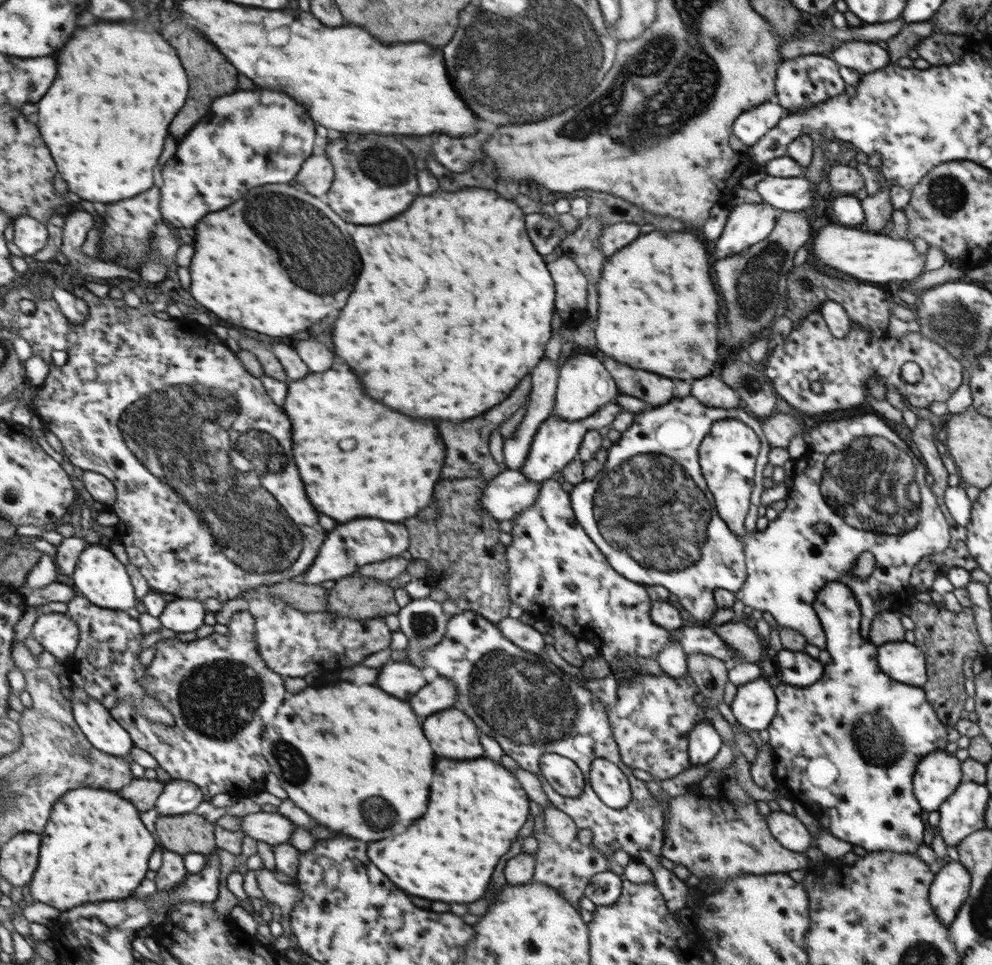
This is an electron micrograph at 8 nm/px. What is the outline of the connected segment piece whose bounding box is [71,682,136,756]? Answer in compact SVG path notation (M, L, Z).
M74 682L72 708L76 722L95 748L113 756L127 756L136 748L128 729L104 704Z

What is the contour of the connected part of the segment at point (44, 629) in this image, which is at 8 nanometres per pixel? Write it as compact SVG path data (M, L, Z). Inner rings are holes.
M44 611L32 634L58 664L69 662L80 644L81 631L76 620L66 613Z

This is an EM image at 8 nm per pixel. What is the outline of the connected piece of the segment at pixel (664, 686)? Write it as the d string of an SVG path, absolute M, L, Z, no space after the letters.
M663 672L659 676L645 674L633 684L621 684L615 692L615 703L605 709L609 709L609 725L625 766L645 770L659 781L687 771L687 734L697 723L708 722L693 701L699 690L691 678L672 678Z

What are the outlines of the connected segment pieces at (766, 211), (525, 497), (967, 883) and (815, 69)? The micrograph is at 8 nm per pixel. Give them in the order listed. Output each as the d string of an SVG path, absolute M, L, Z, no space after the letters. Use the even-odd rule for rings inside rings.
M763 201L733 207L721 235L711 244L713 258L718 261L765 239L774 228L775 210Z
M506 469L488 481L480 498L481 506L498 521L512 520L535 502L540 485L519 470Z
M958 860L943 863L928 888L928 903L941 925L948 927L971 891L971 876Z
M808 54L780 61L776 70L774 101L785 110L806 108L844 92L845 83L837 73L838 64L828 54Z

